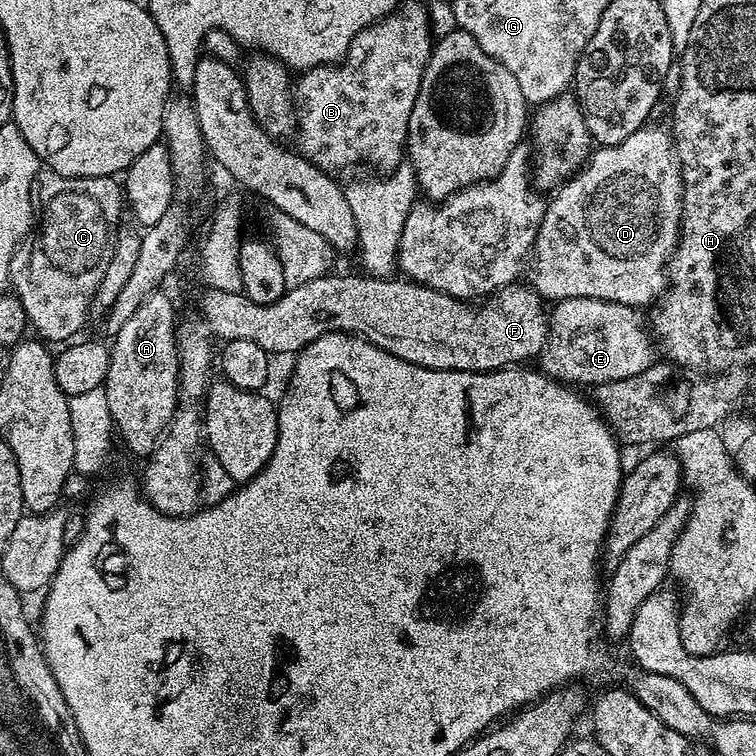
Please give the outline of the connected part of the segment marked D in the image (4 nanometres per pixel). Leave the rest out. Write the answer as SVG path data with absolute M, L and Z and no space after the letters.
M652 127L639 128L630 134L630 138L617 144L597 147L589 155L587 164L572 179L565 180L555 189L553 196L556 197L547 201L526 272L530 286L545 301L598 298L629 304L640 310L643 304L655 305L663 297L668 284L668 261L680 240L684 183L671 135L665 129L663 132Z

